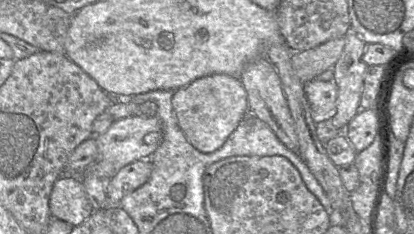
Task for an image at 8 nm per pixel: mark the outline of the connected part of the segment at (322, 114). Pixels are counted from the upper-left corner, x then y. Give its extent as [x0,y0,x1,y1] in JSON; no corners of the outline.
[304,80,338,123]

